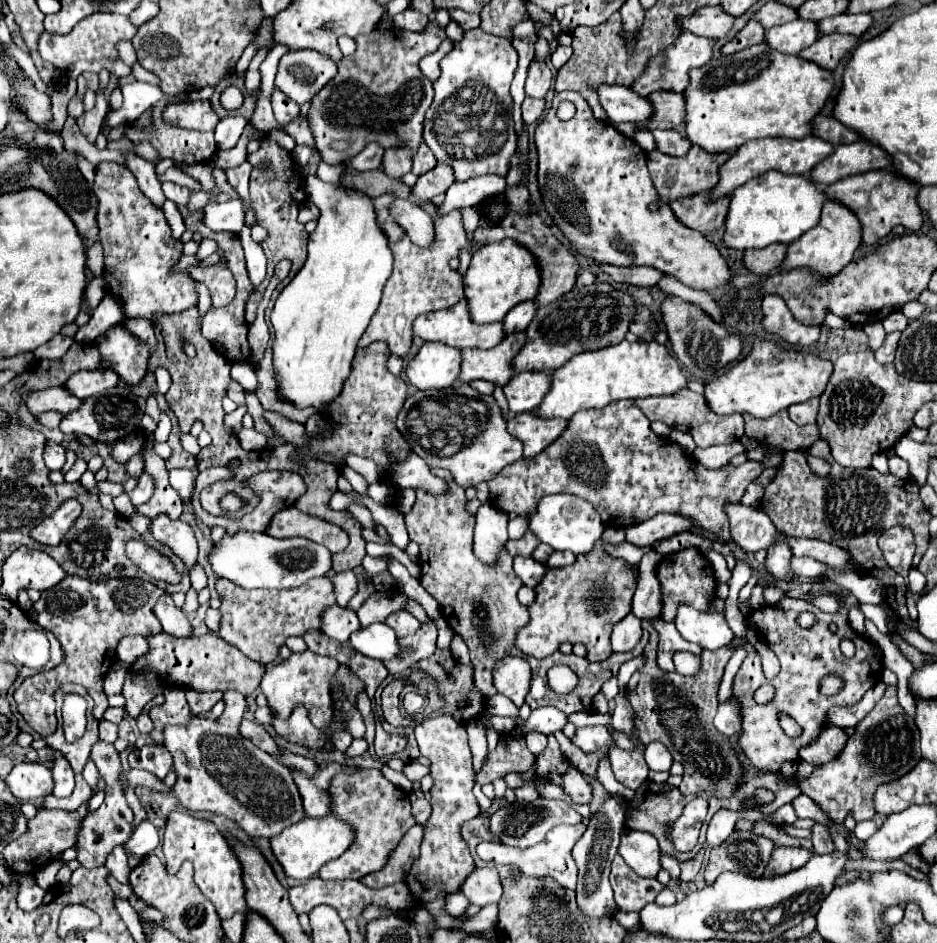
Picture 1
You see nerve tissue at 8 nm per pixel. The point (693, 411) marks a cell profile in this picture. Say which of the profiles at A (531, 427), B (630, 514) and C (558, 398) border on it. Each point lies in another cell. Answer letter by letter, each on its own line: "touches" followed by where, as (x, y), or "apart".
A: apart
B: touches (642, 411)
C: touches (661, 395)

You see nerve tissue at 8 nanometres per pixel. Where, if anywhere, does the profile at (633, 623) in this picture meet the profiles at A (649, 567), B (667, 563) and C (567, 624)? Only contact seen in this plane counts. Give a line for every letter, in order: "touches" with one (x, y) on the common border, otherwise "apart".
A: touches (636, 616)
B: apart
C: touches (612, 631)

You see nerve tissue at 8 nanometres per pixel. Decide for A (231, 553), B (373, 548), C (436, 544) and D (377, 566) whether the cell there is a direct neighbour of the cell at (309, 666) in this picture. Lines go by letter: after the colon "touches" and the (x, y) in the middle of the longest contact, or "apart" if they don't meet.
A: apart
B: apart
C: apart
D: apart

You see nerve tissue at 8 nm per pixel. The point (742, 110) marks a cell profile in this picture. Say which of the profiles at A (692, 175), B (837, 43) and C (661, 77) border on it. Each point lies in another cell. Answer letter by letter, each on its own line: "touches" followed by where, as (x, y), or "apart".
A: touches (710, 151)
B: touches (814, 62)
C: touches (695, 68)

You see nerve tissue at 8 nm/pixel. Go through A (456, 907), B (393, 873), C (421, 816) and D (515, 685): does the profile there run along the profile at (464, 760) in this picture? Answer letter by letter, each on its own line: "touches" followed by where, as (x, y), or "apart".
A: touches (452, 893)
B: touches (418, 853)
C: touches (430, 813)
D: apart

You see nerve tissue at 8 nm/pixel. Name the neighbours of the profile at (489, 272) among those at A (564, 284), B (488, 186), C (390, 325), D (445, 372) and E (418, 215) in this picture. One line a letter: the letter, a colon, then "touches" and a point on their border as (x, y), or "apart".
A: touches (529, 251)
B: apart
C: touches (463, 288)
D: apart
E: apart

